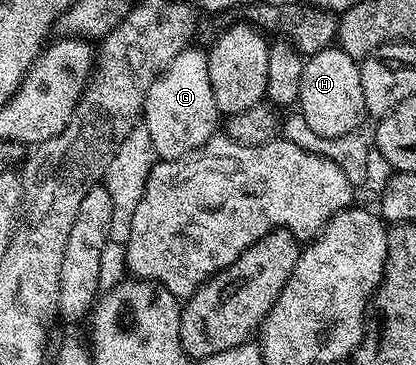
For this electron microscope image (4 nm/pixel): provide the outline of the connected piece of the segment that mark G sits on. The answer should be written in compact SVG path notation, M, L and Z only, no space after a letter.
M189 45L166 65L144 98L142 121L150 133L152 150L161 160L182 157L217 134L216 122L221 119L214 101L214 89L210 89L207 50L199 51L196 45Z

